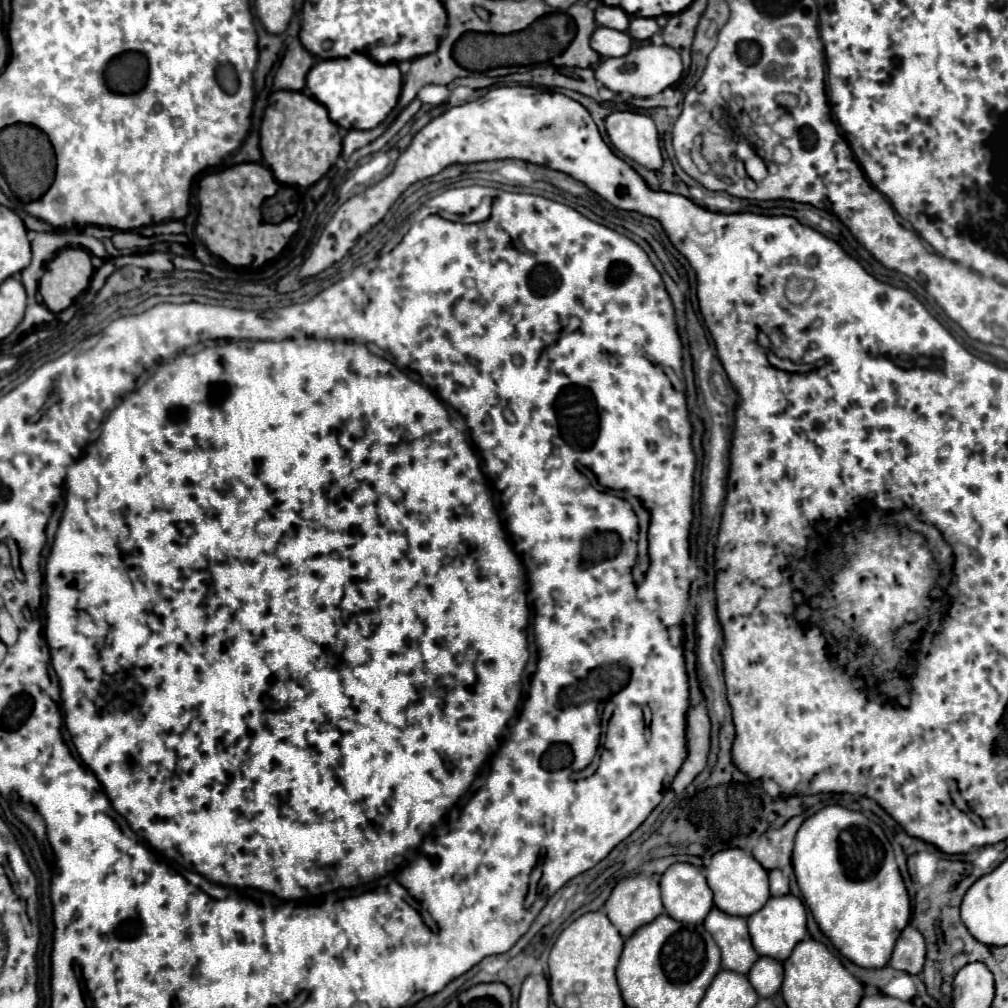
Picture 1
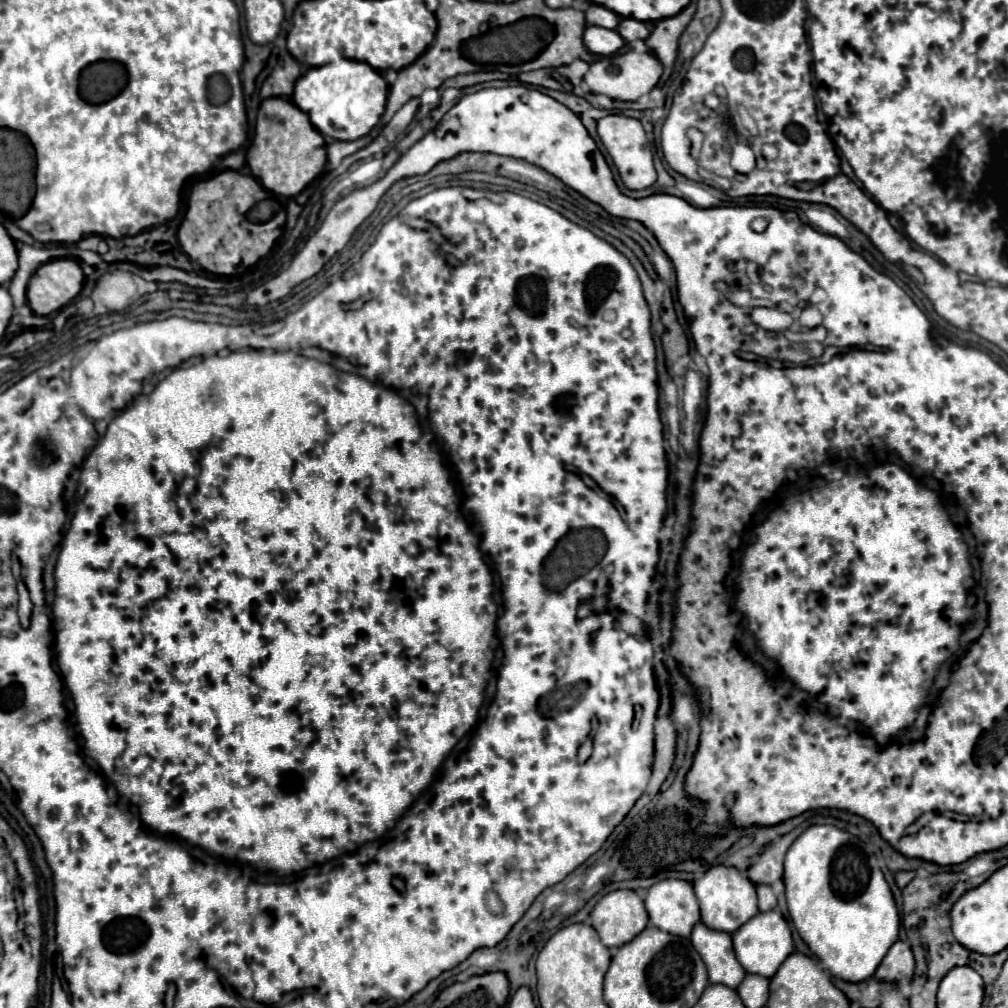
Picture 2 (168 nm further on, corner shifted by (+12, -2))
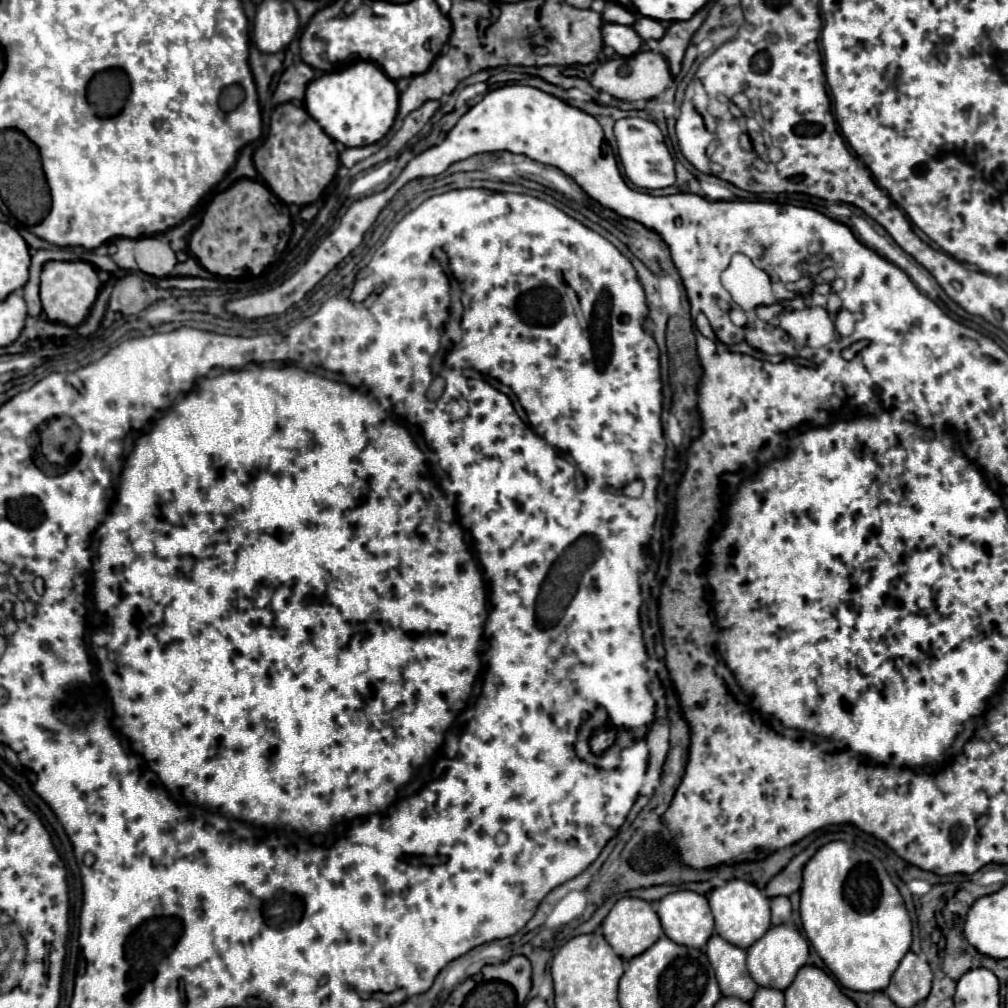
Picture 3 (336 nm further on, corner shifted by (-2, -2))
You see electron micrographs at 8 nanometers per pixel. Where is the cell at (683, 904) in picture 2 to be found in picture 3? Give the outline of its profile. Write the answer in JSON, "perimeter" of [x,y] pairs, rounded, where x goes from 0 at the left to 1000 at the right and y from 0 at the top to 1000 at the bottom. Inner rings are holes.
{"perimeter":[[[673,883],[651,895],[659,927],[679,938],[696,940],[708,925],[708,911],[698,887]]]}

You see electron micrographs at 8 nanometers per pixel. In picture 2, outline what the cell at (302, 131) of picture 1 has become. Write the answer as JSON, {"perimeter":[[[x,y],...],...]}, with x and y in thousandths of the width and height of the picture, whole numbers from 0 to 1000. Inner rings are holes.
{"perimeter":[[[266,97],[258,103],[254,133],[244,151],[244,161],[264,188],[278,194],[294,194],[319,171],[323,163],[323,139],[296,105],[280,97]]]}

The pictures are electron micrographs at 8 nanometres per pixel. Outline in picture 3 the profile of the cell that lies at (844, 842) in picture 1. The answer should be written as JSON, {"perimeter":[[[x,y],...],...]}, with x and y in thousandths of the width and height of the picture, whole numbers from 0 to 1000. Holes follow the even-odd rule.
{"perimeter":[[[835,833],[821,835],[810,843],[810,847],[800,855],[796,863],[796,881],[794,881],[794,909],[796,919],[806,935],[812,948],[827,964],[837,980],[851,984],[877,982],[891,960],[891,954],[903,942],[905,935],[905,913],[897,899],[897,893],[891,881],[885,877],[877,857],[865,845],[841,837]]]}

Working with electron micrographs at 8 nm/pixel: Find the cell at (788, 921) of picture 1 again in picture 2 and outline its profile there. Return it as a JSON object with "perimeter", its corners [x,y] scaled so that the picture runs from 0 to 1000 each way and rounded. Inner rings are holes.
{"perimeter":[[[772,903],[750,907],[734,923],[726,927],[726,933],[728,933],[730,952],[734,954],[734,958],[738,958],[742,966],[754,966],[758,970],[766,970],[774,960],[774,956],[788,944],[784,919]]]}

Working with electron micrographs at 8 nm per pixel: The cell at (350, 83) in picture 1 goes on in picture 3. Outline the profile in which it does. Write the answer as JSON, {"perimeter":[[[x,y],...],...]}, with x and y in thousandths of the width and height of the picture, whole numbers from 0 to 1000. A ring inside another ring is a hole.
{"perimeter":[[[357,60],[341,69],[325,71],[308,81],[304,87],[302,105],[333,141],[339,141],[341,145],[365,145],[381,137],[391,123],[395,109],[395,87],[371,62]]]}

